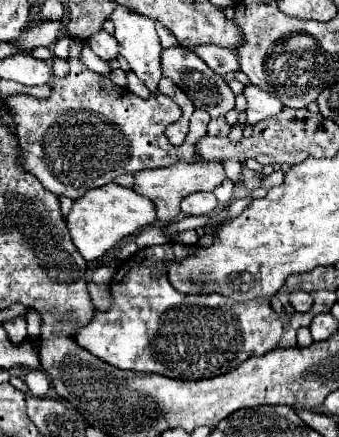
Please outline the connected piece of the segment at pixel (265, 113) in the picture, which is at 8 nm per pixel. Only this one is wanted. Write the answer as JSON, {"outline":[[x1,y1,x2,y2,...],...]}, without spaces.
{"outline":[[253,84,245,86,243,94,247,98,247,120,245,120,245,126,255,126,257,122,267,120,269,116,275,116,277,112,283,110,281,100,277,100,269,92,263,92,261,88,257,88]]}

